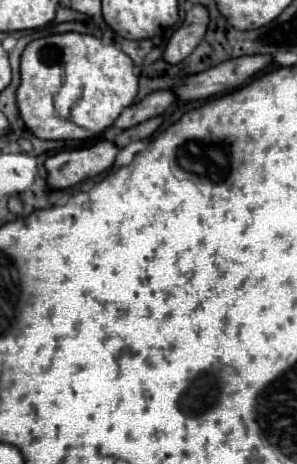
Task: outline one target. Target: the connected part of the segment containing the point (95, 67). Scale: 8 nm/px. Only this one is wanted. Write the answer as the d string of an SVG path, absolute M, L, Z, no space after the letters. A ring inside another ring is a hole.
M64 33L50 35L28 43L20 57L20 87L16 91L16 107L24 125L38 139L90 139L108 129L116 117L134 101L138 93L138 77L134 75L132 59L106 45L92 35Z

